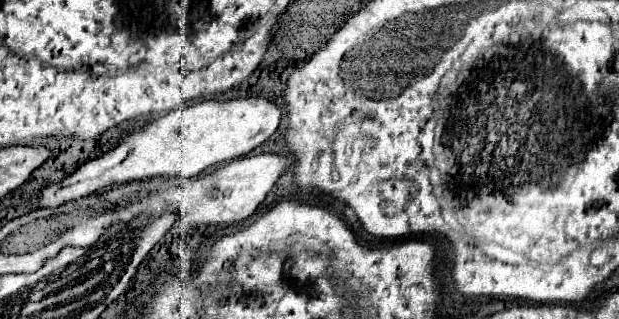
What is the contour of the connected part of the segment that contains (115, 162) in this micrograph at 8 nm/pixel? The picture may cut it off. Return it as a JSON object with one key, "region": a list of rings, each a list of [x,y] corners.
{"region":[[[239,97],[239,99],[209,99],[209,101],[201,101],[189,107],[181,107],[181,109],[173,109],[171,113],[155,119],[149,127],[143,127],[139,131],[135,131],[131,137],[127,137],[117,149],[109,151],[105,157],[95,159],[95,161],[87,161],[85,165],[81,165],[73,175],[61,179],[59,183],[51,183],[47,185],[41,193],[39,199],[35,203],[37,209],[53,209],[53,207],[61,207],[65,203],[71,203],[73,199],[81,199],[81,197],[89,197],[99,193],[101,189],[109,187],[109,185],[125,185],[125,183],[133,183],[133,181],[145,181],[145,179],[153,179],[153,177],[197,177],[201,171],[217,165],[217,163],[225,163],[225,161],[233,161],[245,153],[249,153],[251,149],[259,147],[265,139],[269,139],[277,127],[281,123],[281,109],[275,105],[275,101],[267,99],[267,97]]]}

